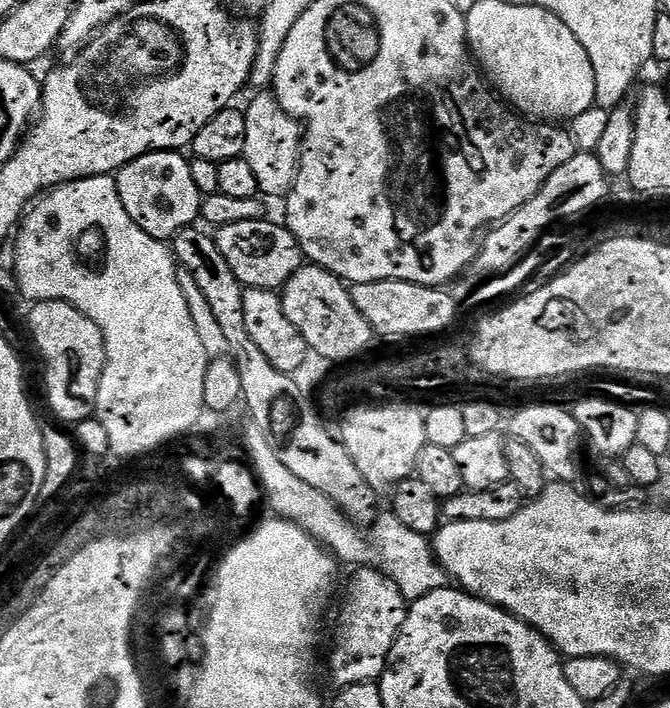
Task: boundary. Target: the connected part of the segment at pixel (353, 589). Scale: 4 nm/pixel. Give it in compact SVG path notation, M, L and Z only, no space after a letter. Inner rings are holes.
M360 566L348 580L348 593L336 620L336 641L328 656L328 668L336 686L347 686L366 682L376 682L384 675L390 650L408 617L409 600L393 582L391 576L379 567Z

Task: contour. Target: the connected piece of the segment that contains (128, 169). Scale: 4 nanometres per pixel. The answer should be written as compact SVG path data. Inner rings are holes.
M150 150L115 173L126 214L130 214L130 218L156 240L171 241L183 228L193 227L201 219L202 195L194 184L189 157L185 156L176 150Z

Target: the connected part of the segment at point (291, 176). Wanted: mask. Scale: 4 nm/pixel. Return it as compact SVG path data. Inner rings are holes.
M256 95L260 96L254 97L244 112L246 146L243 158L246 162L250 162L250 170L254 170L254 178L258 178L260 192L265 197L280 196L280 198L284 198L294 186L296 171L300 165L302 124L280 105L275 95Z

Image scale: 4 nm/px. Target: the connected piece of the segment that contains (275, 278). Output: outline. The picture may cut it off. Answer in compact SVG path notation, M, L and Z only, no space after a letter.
M271 218L234 222L215 229L214 235L218 250L245 289L283 289L286 281L302 267L302 253L294 234L283 223L275 224Z

